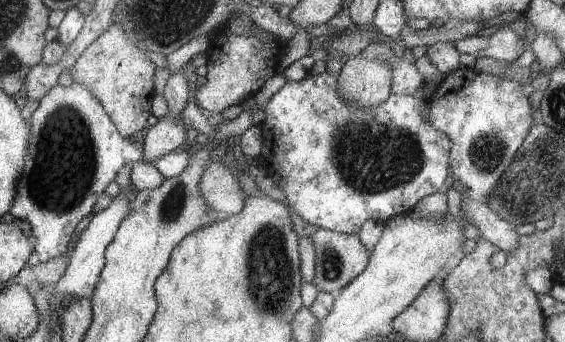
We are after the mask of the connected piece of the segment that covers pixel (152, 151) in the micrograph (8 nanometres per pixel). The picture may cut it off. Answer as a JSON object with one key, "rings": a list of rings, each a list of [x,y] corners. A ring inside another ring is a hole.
{"rings":[[[169,112],[158,123],[150,126],[143,143],[143,160],[145,163],[153,163],[161,156],[169,152],[185,147],[186,132],[180,113]]]}

